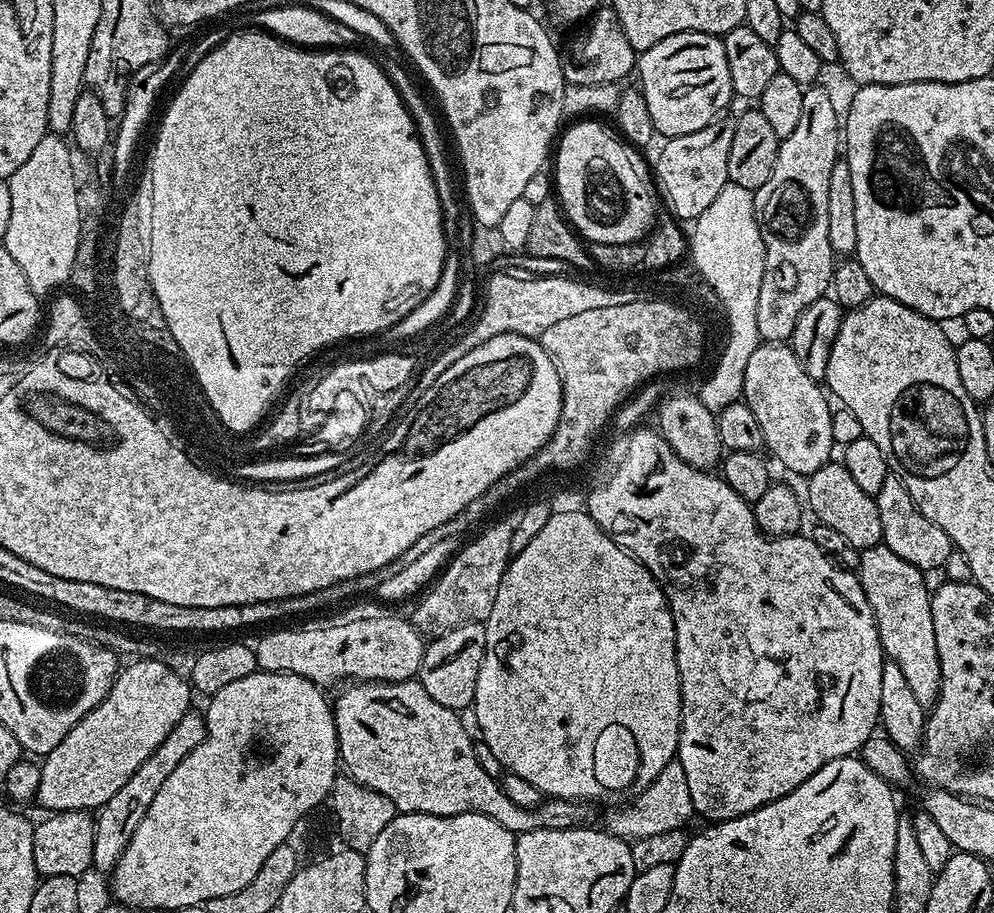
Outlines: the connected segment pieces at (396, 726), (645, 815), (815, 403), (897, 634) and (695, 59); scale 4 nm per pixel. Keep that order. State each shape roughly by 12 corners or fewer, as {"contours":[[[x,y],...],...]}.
{"contours":[[[419,679],[334,700],[343,771],[397,813],[578,828],[588,802],[523,808],[457,709]],[[677,759],[602,821],[633,842],[687,827],[695,815]],[[761,342],[742,399],[764,448],[807,478],[833,405],[787,343]],[[881,542],[858,575],[885,657],[920,704],[940,693],[925,573]],[[679,32],[639,53],[657,133],[694,134],[734,100],[724,41]]]}

